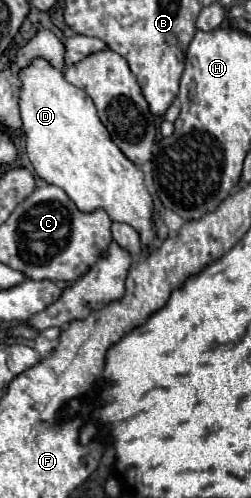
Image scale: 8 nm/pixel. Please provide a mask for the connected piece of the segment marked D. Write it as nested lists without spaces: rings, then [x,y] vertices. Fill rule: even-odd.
[[[35,59],[29,67],[21,71],[23,89],[19,95],[19,107],[21,107],[21,119],[23,119],[23,133],[27,141],[27,155],[35,167],[35,173],[63,191],[67,191],[67,197],[79,207],[79,211],[97,211],[105,209],[107,215],[117,223],[127,223],[135,227],[135,231],[141,237],[141,243],[145,247],[151,247],[157,239],[157,229],[153,221],[153,199],[145,187],[143,171],[131,163],[123,151],[111,141],[107,129],[99,121],[99,115],[95,111],[95,105],[91,97],[65,81],[63,73],[51,67],[45,59]]]

